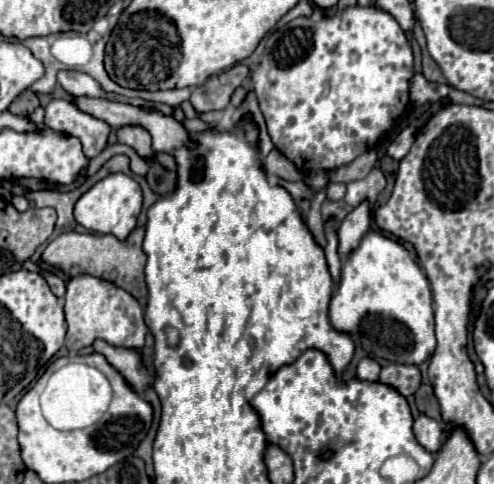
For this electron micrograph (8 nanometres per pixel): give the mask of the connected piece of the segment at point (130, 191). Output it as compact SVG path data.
M109 174L101 182L97 182L91 190L87 190L79 202L75 204L75 220L91 232L97 234L113 234L119 240L125 240L129 232L137 226L137 216L141 212L141 188L127 174Z

